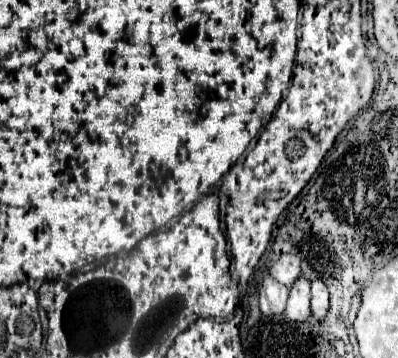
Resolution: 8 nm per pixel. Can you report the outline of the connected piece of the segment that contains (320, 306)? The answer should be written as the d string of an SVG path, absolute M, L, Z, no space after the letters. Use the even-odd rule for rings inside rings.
M318 278L312 282L312 316L320 320L326 316L326 312L328 312L328 288Z

